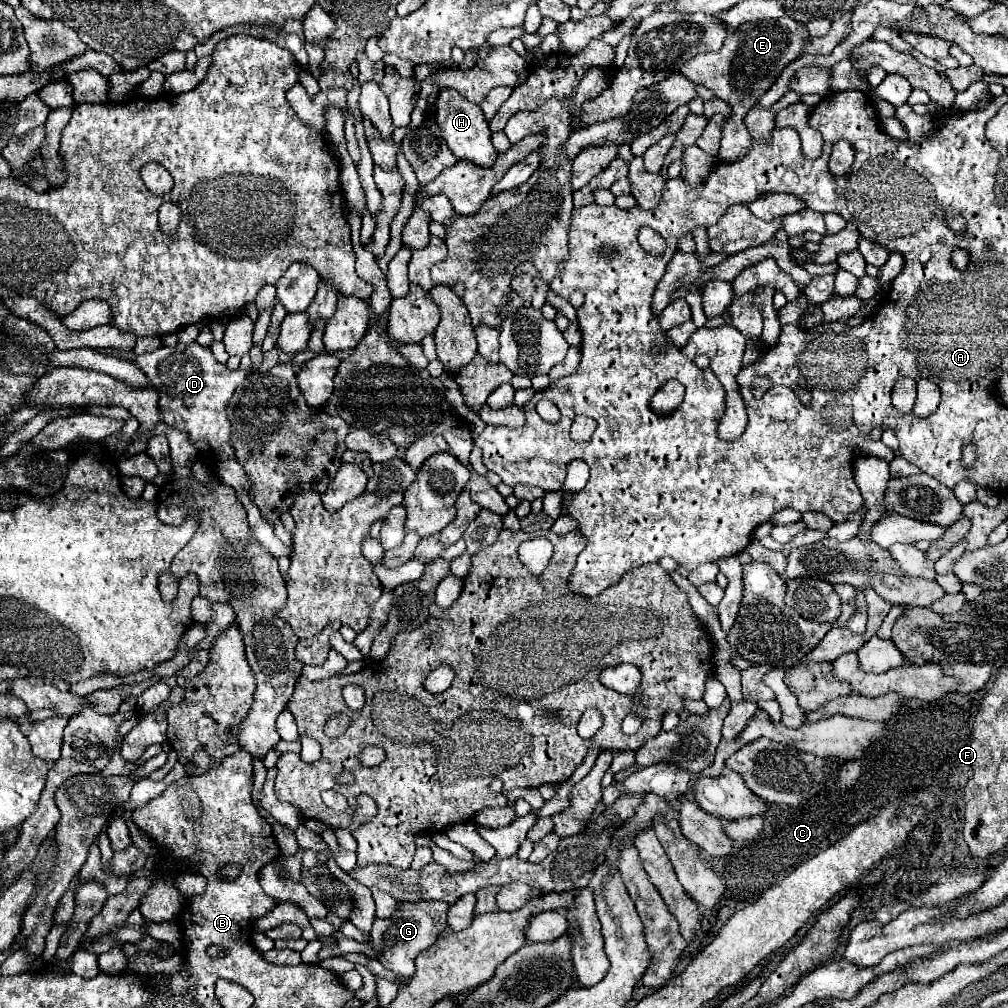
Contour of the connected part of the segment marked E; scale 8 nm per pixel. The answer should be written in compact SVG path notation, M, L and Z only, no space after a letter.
M789 16L771 20L771 22L747 22L739 26L739 30L731 30L727 34L727 42L719 52L711 54L697 54L693 60L689 60L681 74L685 74L689 80L703 84L705 88L711 88L717 98L729 100L731 92L735 90L735 114L725 124L719 158L725 162L733 162L735 158L741 158L749 146L751 136L747 130L731 130L733 126L743 126L745 114L759 102L759 98L775 84L781 70L803 56L803 46L811 42L811 36L825 36L831 28L829 20L811 20L807 24L799 24Z

